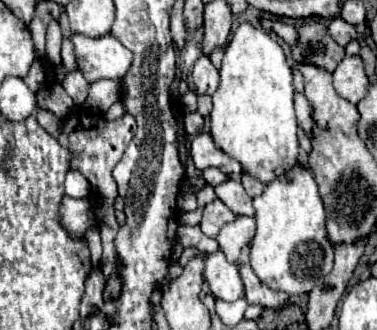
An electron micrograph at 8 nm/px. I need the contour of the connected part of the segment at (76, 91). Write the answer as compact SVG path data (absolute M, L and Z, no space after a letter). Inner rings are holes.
M72 70L72 72L68 72L68 74L64 76L62 88L64 88L64 90L68 92L68 96L80 106L80 104L86 100L86 96L88 96L90 84L88 84L86 78L80 74L80 70Z

